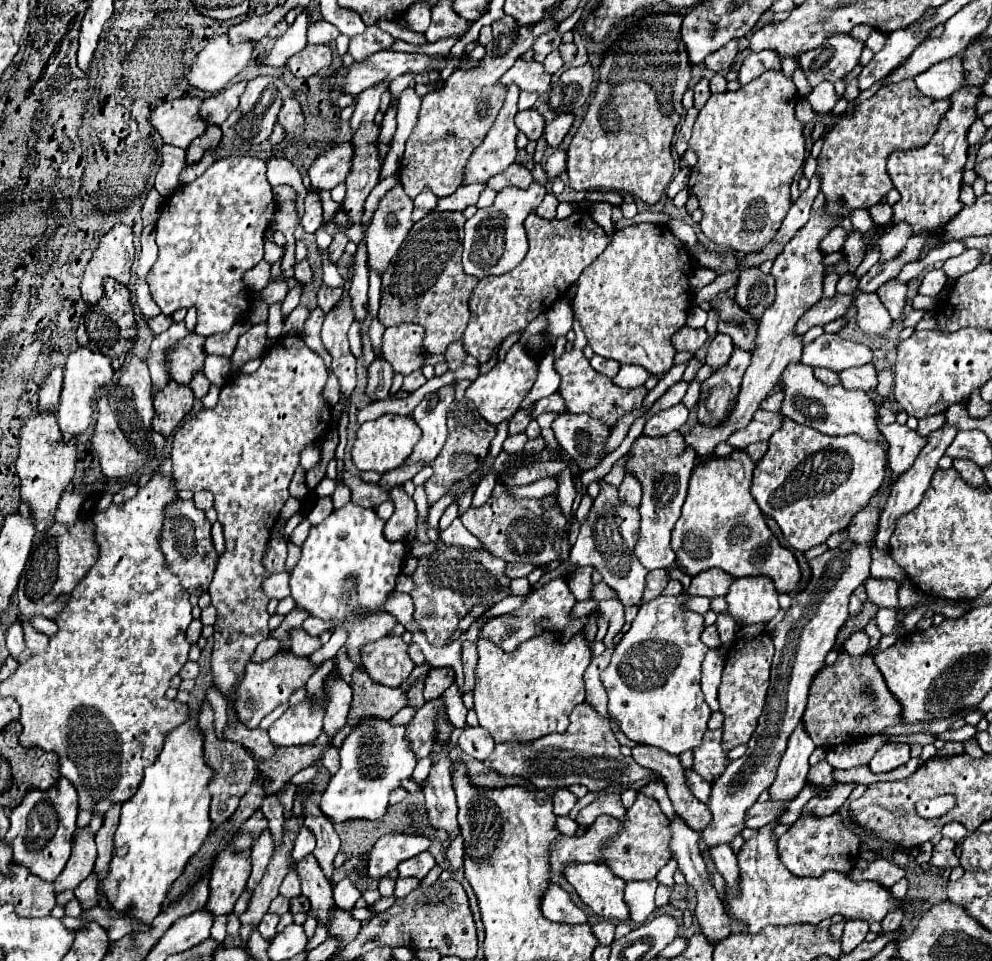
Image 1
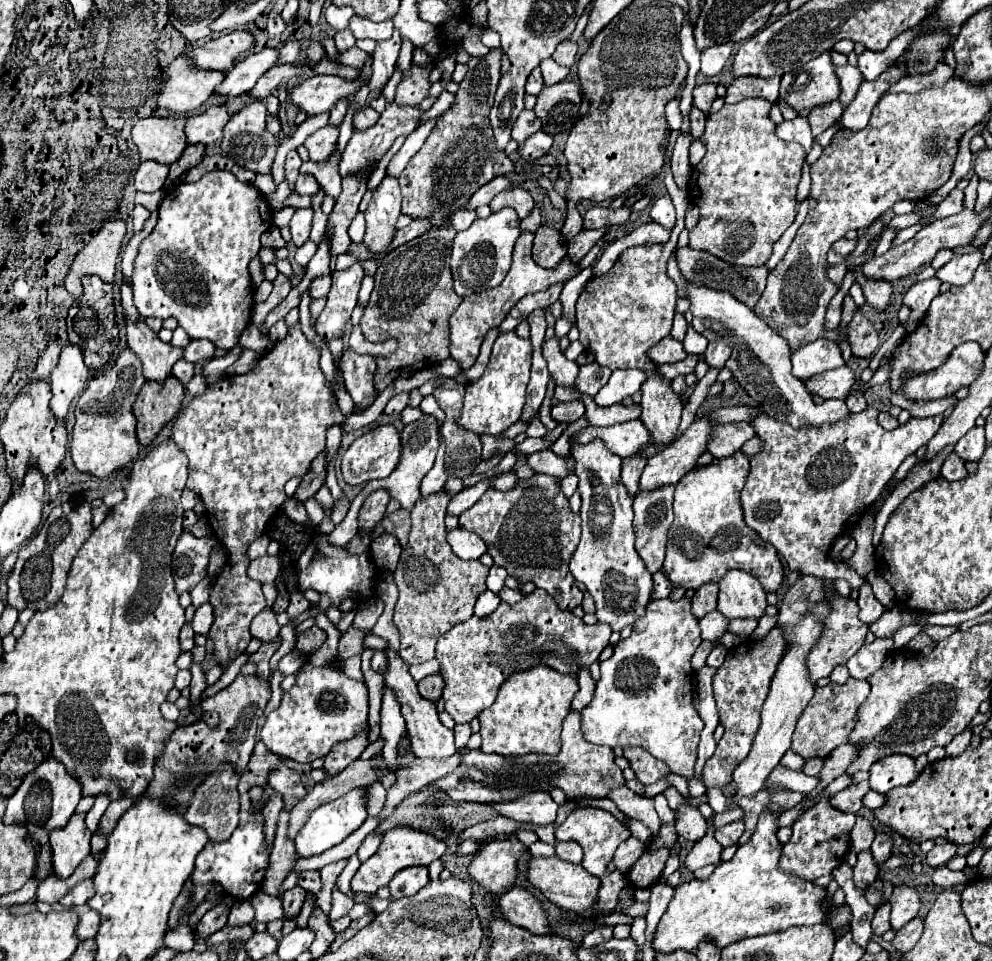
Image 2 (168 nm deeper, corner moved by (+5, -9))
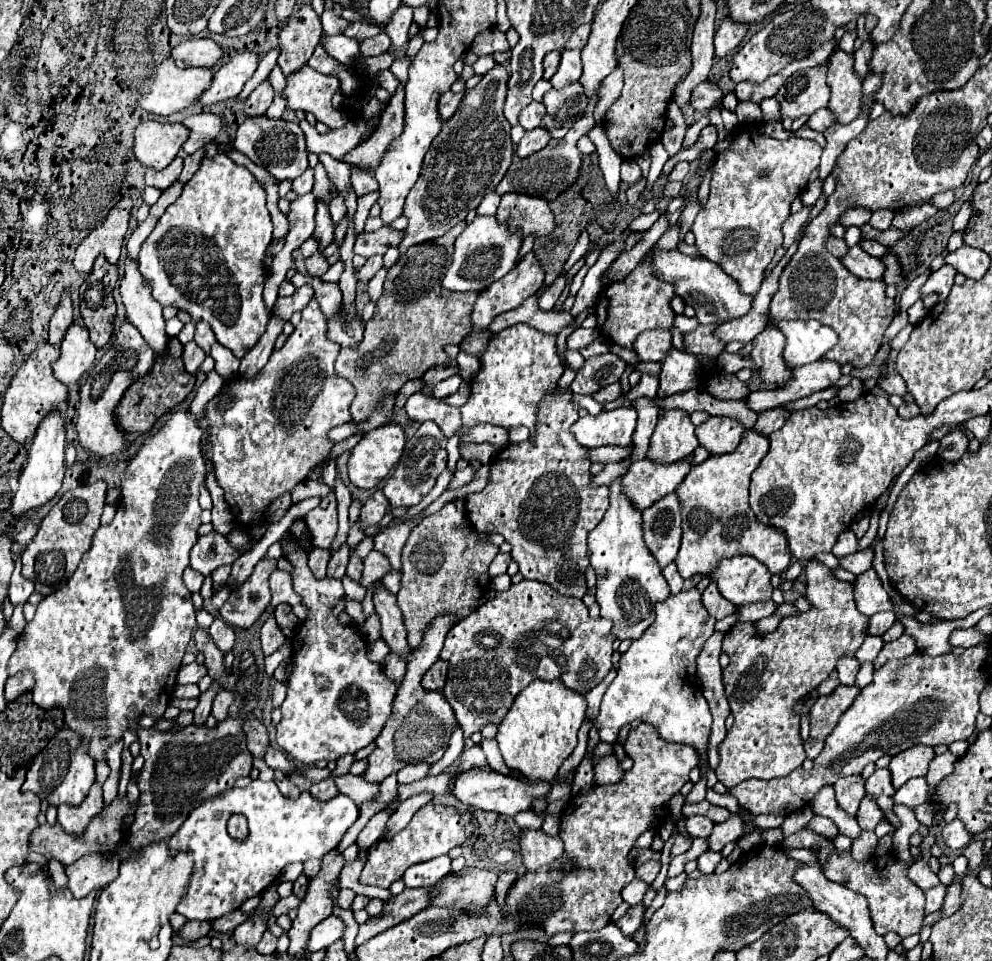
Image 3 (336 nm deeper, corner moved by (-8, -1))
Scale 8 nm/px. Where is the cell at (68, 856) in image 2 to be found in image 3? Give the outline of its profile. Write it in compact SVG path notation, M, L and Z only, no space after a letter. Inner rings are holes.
M93 782L93 788L89 788L89 796L79 806L71 804L61 804L57 820L63 826L67 834L83 834L85 826L91 822L91 818L101 810L103 806L103 794L101 794L101 784Z

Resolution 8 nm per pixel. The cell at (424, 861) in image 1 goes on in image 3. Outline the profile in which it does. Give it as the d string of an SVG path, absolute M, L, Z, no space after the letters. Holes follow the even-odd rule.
M439 856L421 864L415 864L409 868L403 876L403 882L407 888L421 888L421 886L433 886L441 878L445 878L451 872L451 858Z

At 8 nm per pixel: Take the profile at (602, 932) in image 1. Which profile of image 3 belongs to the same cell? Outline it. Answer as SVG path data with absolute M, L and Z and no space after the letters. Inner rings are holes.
M639 902L637 906L631 906L631 908L625 912L625 916L621 916L621 918L619 918L617 928L619 928L619 930L625 934L625 936L635 934L635 932L639 930L641 922L643 922L645 910L647 910L647 908L643 906L643 902Z

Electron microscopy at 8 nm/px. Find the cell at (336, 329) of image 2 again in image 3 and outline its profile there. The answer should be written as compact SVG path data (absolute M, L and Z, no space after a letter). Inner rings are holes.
M371 256L371 258L367 258L365 266L355 276L357 276L357 280L371 280L381 268L383 268L383 256Z

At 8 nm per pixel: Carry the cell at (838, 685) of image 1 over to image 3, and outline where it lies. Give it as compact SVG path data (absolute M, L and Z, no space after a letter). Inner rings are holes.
M839 686L831 696L819 698L811 710L811 738L825 740L857 694L859 688L855 686Z

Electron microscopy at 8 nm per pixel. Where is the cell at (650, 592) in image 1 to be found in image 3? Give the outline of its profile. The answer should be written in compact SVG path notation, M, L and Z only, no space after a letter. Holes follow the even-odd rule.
M673 562L663 570L663 576L665 576L665 580L667 580L669 588L671 588L671 594L679 594L681 586L683 586L683 578L679 576L679 572L677 572L677 568L675 568Z

